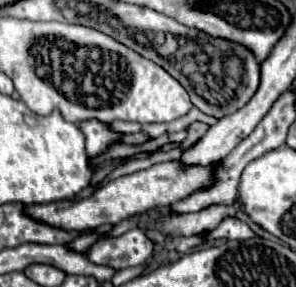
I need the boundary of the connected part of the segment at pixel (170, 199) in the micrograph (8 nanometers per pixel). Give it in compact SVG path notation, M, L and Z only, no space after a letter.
M177 160L175 162L163 162L155 164L149 170L141 170L129 176L121 176L111 180L107 186L99 188L91 198L81 198L81 200L61 200L61 202L51 202L51 204L31 204L25 206L23 212L35 222L49 224L53 228L61 228L67 232L83 232L83 230L95 230L97 226L103 224L117 224L127 216L133 214L143 214L149 210L165 208L187 194L207 188L213 184L213 166L203 168L203 166L181 166Z

